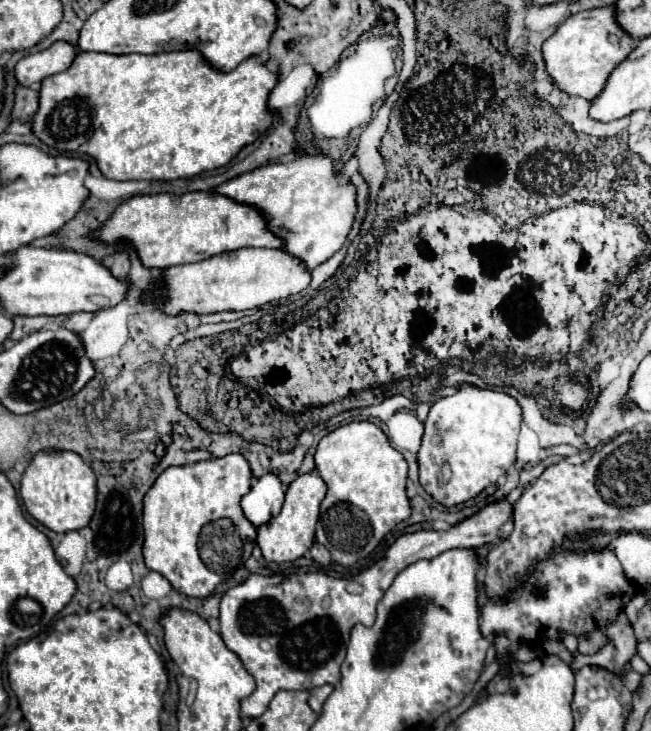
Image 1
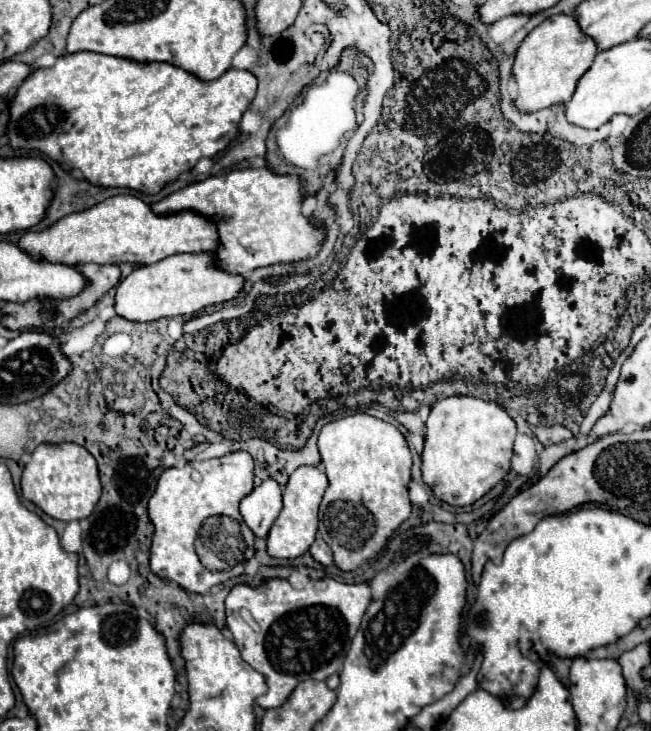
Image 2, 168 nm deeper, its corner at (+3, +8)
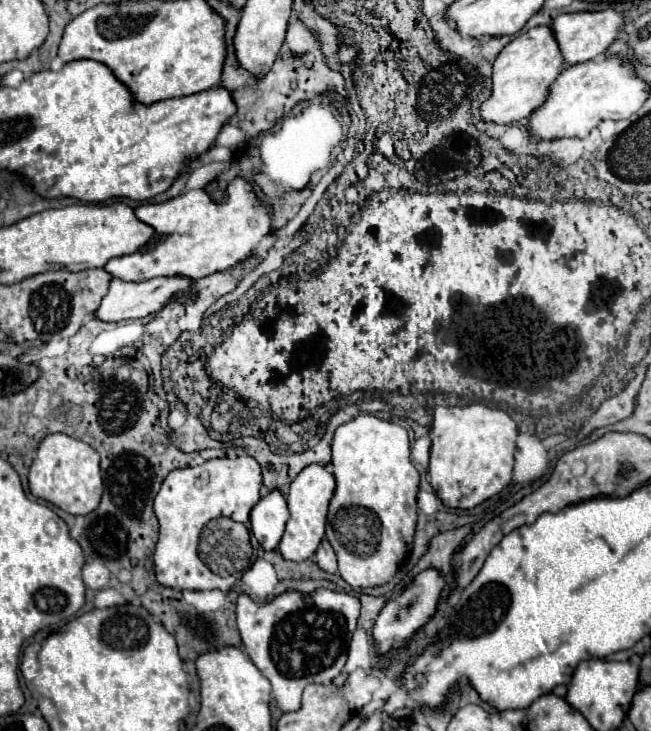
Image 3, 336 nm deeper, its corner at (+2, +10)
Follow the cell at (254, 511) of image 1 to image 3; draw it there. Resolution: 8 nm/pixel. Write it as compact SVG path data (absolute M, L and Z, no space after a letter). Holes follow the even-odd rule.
M270 490L258 500L250 512L252 534L262 544L264 550L274 550L284 534L288 520L288 506L280 490Z

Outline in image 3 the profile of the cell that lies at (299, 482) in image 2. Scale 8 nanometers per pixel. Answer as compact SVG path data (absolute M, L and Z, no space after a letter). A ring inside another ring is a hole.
M320 464L316 466L306 466L290 486L290 492L286 496L290 518L286 522L284 536L278 544L278 552L286 560L302 562L314 556L320 540L324 538L324 526L326 526L326 514L328 514L328 502L334 494L334 476Z

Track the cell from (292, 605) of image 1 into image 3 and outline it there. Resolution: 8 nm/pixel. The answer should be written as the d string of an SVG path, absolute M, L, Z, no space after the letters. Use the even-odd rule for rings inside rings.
M318 588L312 594L288 590L266 604L254 602L248 594L240 594L236 600L242 646L256 668L270 680L272 696L282 712L300 708L306 684L332 682L342 672L358 616L360 600L354 594L326 588Z

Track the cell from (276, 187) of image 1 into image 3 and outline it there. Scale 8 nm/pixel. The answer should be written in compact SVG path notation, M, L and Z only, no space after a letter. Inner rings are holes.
M234 178L228 184L226 194L228 198L224 202L214 202L204 188L198 188L160 204L138 206L136 216L156 230L154 240L150 240L140 250L140 256L134 252L112 258L104 270L108 270L114 278L130 282L172 274L184 274L188 278L200 280L240 264L252 254L262 236L268 234L274 212L256 196L254 188L244 178Z

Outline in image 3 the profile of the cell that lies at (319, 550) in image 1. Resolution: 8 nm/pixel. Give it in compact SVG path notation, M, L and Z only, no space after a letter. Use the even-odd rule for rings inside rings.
M326 538L320 542L320 546L318 546L316 554L314 554L314 560L326 572L336 572L336 568L338 568L336 566L336 554L334 554L334 550L332 550L332 546L330 546L330 542Z

